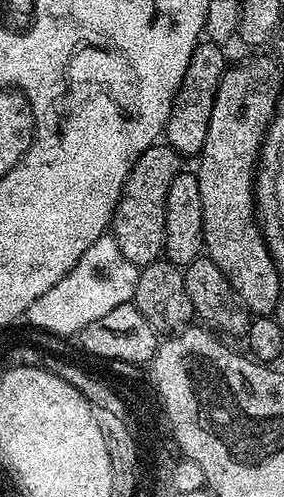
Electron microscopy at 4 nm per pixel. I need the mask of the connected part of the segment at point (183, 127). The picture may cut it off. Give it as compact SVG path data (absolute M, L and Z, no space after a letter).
M205 39L199 40L192 51L192 59L184 71L184 79L180 83L177 95L174 96L174 105L170 109L170 118L164 134L165 144L173 147L179 155L201 154L204 139L208 139L208 119L212 119L212 103L216 99L222 72L228 68L228 60L226 61L222 52L223 46Z

